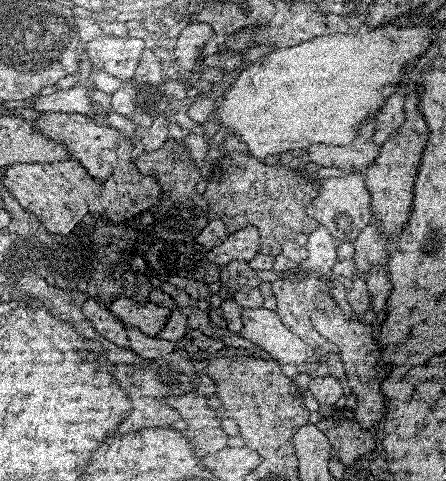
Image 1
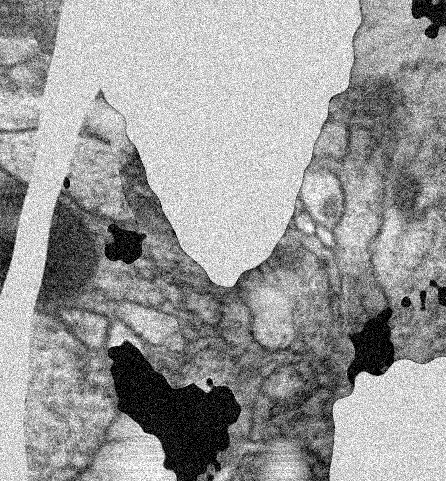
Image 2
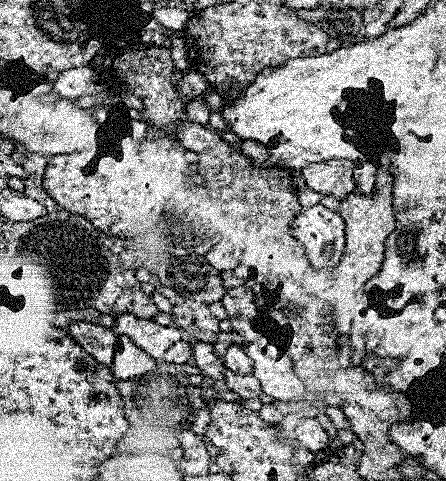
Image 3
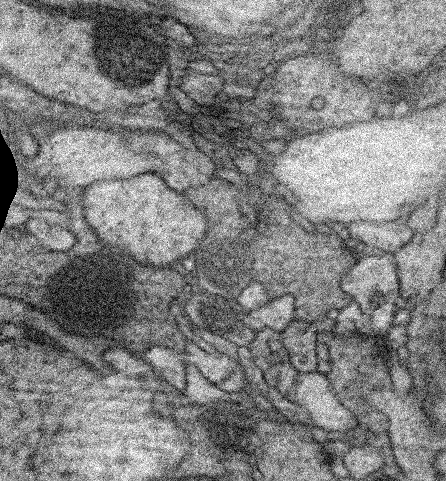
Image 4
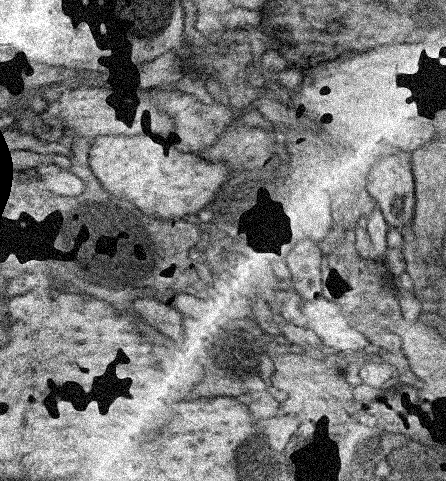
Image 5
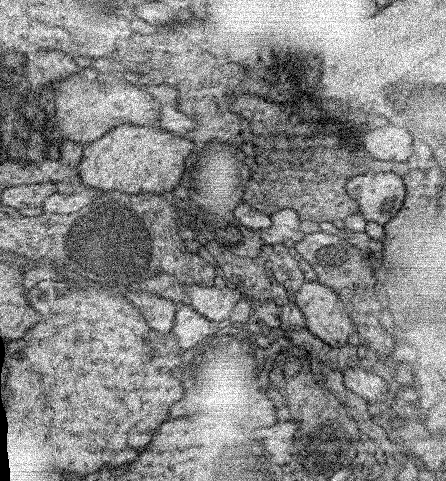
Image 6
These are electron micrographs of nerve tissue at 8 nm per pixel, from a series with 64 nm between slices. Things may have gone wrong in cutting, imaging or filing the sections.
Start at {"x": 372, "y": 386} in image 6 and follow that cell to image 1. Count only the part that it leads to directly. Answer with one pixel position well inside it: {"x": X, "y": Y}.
{"x": 325, "y": 391}

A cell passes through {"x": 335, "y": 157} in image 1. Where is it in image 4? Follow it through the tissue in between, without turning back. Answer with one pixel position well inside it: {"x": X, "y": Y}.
{"x": 389, "y": 236}

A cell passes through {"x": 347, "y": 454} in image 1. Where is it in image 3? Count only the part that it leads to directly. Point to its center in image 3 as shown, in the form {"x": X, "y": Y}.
{"x": 339, "y": 478}

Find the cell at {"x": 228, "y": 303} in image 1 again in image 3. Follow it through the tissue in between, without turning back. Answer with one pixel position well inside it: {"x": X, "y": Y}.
{"x": 235, "y": 359}

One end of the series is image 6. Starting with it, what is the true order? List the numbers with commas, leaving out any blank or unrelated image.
6, 2, 3, 5, 4, 1

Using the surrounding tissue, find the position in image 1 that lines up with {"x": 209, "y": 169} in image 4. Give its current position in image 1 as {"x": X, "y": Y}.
{"x": 164, "y": 130}

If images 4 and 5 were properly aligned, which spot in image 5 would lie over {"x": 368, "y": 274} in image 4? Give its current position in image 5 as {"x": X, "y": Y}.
{"x": 387, "y": 174}

